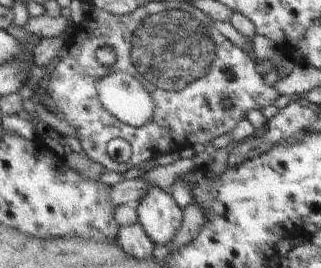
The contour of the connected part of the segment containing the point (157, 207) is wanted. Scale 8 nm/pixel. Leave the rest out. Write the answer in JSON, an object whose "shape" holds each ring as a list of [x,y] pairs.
{"shape":[[[150,187],[140,199],[137,214],[138,222],[164,252],[181,229],[186,211],[168,191]]]}

